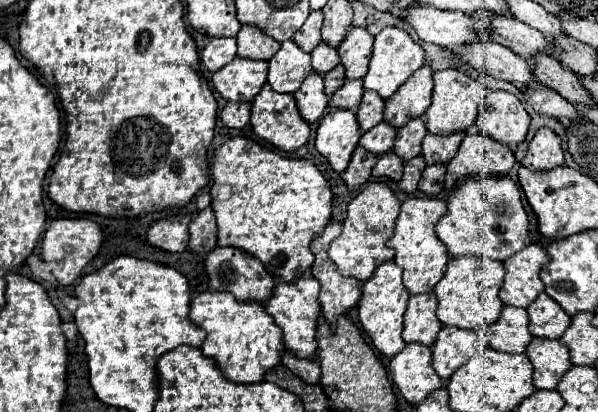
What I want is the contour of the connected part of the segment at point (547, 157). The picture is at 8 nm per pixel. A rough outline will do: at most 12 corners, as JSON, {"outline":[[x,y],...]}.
{"outline":[[540,128],[522,164],[532,170],[562,166],[560,136]]}

